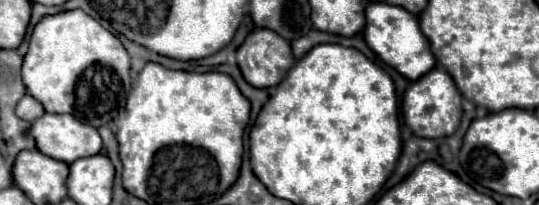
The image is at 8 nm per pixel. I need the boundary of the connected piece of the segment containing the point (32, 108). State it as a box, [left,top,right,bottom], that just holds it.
[17,94,45,122]

